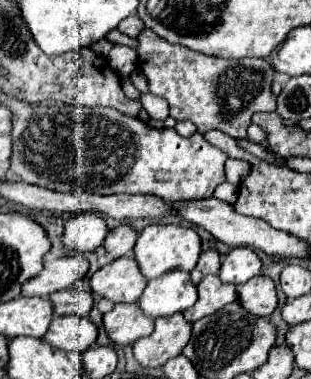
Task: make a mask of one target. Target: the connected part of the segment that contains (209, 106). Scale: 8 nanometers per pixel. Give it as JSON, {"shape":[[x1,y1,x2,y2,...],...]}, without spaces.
{"shape":[[144,29,138,35,138,69,142,71,142,75,148,81,148,89,150,93,164,97,170,105,170,117,174,117,176,121,192,121,200,133,218,129,224,131,226,135,230,135,232,139,248,139,248,125,252,123,252,115,258,111,274,111,276,109,276,99,272,97,272,77,274,77,274,69,266,59,218,59,218,57,208,57,196,51,190,51,186,47,178,47,178,45,170,45,168,41,164,41,162,37,158,37,154,31]]}

